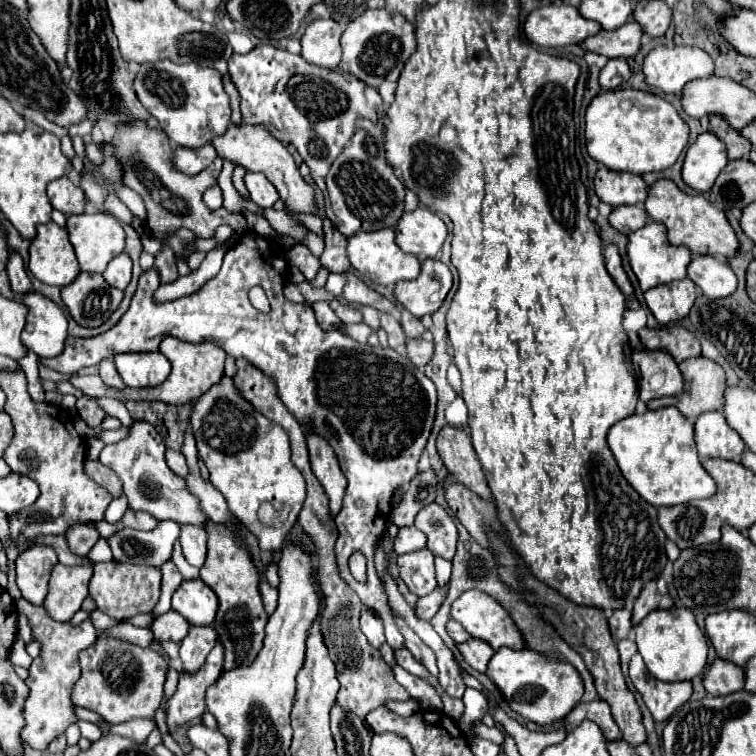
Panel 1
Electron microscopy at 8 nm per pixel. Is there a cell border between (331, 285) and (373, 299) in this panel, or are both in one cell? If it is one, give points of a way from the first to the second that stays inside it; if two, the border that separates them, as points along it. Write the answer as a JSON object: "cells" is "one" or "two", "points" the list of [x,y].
{"cells":"two","points":[[341,299],[343,287],[345,287],[345,283],[347,283],[347,275],[345,275],[345,272]]}

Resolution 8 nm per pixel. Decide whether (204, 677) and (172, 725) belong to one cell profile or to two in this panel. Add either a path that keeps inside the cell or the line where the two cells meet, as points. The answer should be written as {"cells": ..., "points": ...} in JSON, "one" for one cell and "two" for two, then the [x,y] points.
{"cells":"one","points":[[173,710]]}

